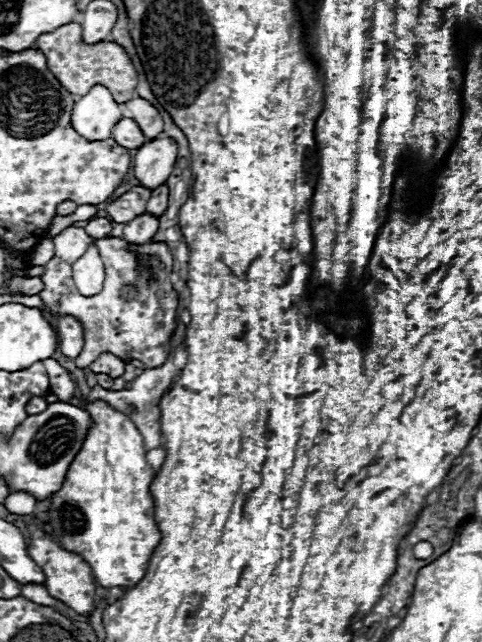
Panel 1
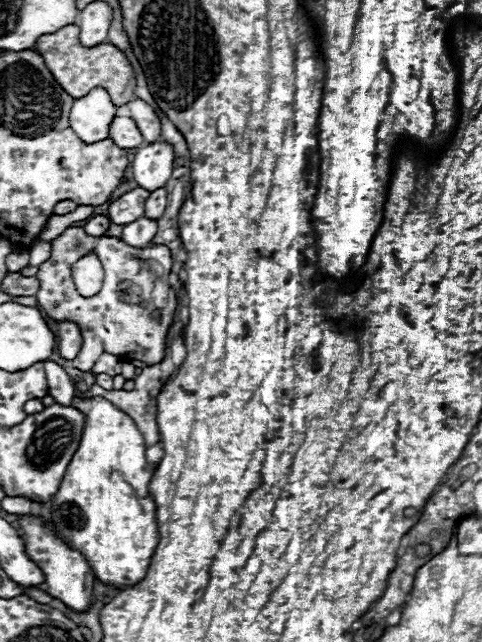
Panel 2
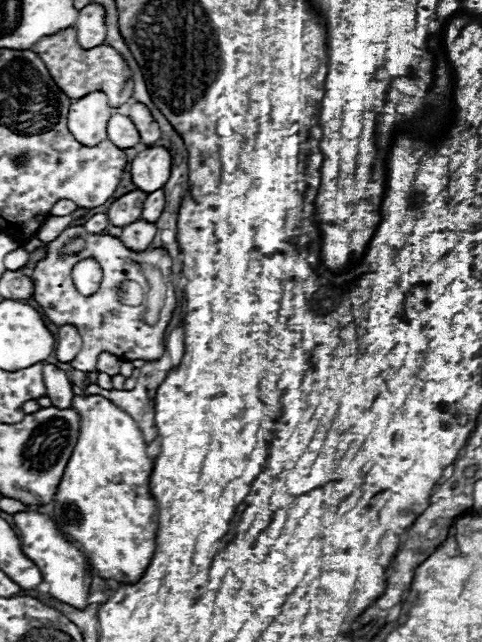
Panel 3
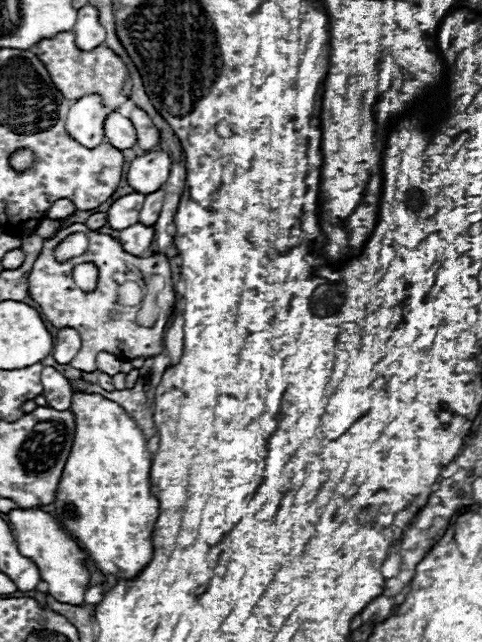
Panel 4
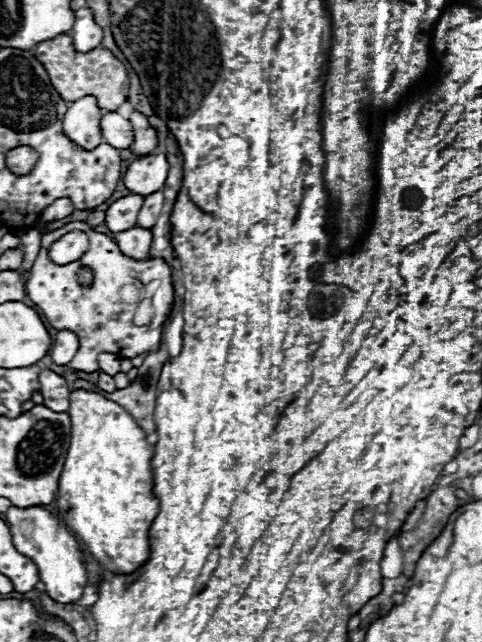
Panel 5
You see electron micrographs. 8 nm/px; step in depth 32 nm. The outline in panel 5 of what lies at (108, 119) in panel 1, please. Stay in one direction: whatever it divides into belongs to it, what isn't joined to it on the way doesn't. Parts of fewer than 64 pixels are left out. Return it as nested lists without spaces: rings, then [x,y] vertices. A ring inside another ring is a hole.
[[[84,96],[76,100],[64,118],[64,130],[66,136],[82,146],[84,150],[94,150],[104,138],[100,130],[100,120],[108,110],[98,106],[98,100],[94,96]]]

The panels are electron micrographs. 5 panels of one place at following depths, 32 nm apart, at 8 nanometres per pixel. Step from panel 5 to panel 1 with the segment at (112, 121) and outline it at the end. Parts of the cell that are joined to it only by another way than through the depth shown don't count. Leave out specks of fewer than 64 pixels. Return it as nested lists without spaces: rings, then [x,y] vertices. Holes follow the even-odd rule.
[[[132,118],[120,120],[120,122],[114,126],[114,130],[112,130],[112,138],[114,138],[122,148],[128,148],[128,150],[138,148],[138,146],[142,146],[142,144],[146,142],[140,126],[138,126]]]

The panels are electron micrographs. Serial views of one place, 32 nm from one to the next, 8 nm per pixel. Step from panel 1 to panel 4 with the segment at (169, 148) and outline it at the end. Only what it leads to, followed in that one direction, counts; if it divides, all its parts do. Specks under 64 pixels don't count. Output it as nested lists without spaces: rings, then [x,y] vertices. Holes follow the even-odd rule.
[[[150,150],[136,156],[128,170],[128,184],[140,194],[152,194],[164,186],[170,176],[170,156],[162,150]]]

